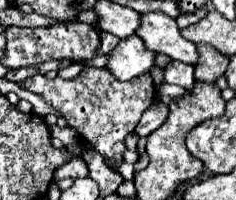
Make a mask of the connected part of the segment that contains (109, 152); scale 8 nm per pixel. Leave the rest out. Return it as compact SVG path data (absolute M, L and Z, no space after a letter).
M84 66L82 74L74 80L64 80L60 76L48 80L42 74L36 74L18 84L42 96L56 112L60 112L66 118L68 126L72 126L84 142L88 142L106 160L116 160L116 162L122 162L122 154L126 152L124 138L130 132L134 132L142 112L152 104L156 96L150 72L140 74L128 82L118 82L110 76L106 68L94 68L94 66Z

